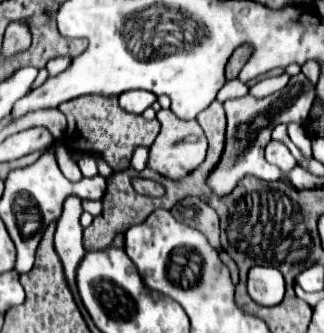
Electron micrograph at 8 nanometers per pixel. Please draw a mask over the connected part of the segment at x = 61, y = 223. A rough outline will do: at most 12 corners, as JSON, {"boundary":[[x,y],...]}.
{"boundary":[[78,197],[64,203],[54,247],[72,291],[86,255]]}

